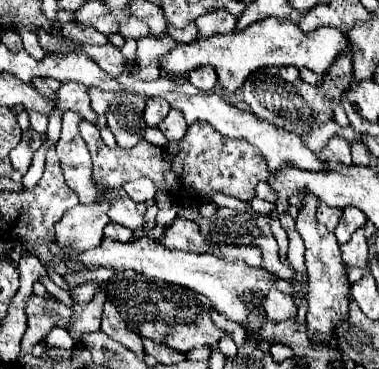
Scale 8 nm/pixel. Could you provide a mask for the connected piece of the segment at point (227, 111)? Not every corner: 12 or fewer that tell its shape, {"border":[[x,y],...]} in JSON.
{"border":[[216,93],[160,95],[186,123],[206,121],[224,137],[246,139],[280,167],[326,171],[300,141]]}

